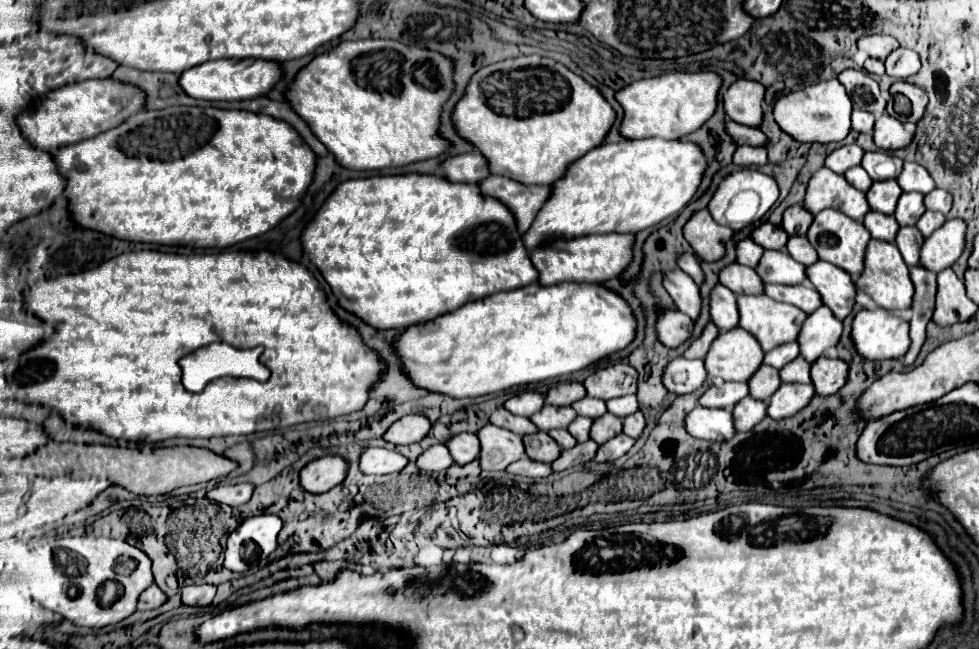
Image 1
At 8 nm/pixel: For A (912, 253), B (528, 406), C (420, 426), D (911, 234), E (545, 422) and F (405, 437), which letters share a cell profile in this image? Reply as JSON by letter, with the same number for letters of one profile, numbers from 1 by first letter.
{"A":1,"B":2,"C":3,"D":1,"E":4,"F":3}

